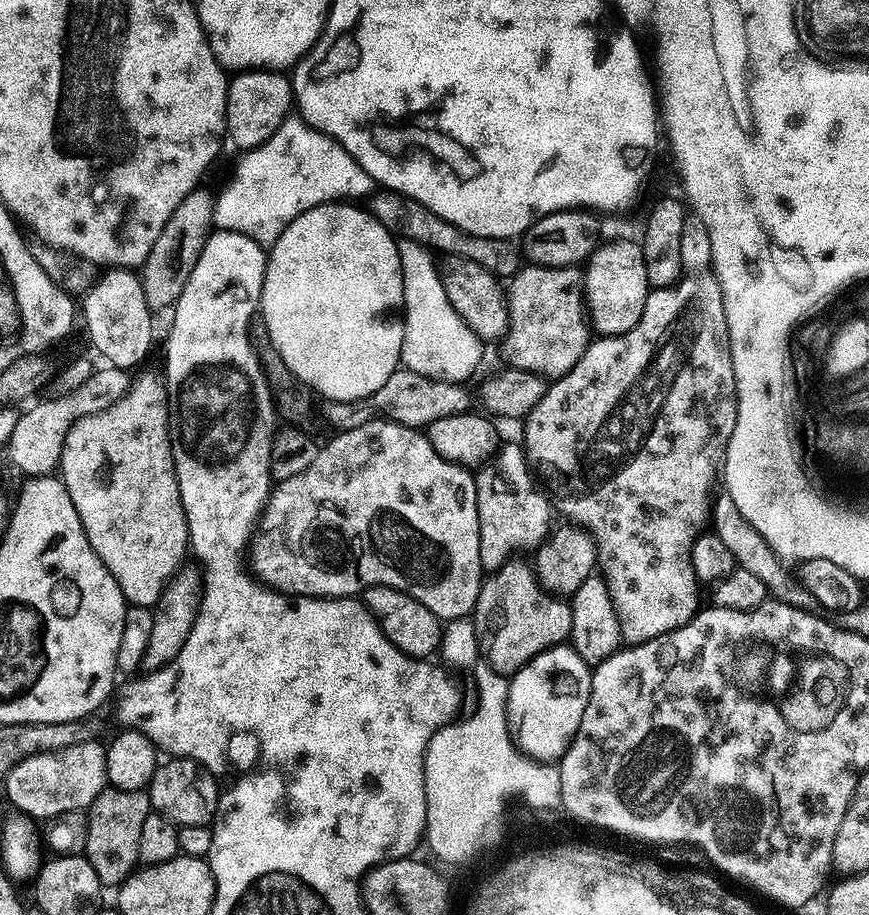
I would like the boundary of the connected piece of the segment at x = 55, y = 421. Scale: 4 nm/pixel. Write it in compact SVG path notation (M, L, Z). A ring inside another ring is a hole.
M75 386L69 393L61 396L49 395L45 399L38 401L33 408L19 413L17 426L8 440L12 444L11 467L15 471L24 472L25 477L49 475L49 472L57 467L52 460L52 444L64 444L70 426L97 410L94 398L90 398L84 390L77 390Z

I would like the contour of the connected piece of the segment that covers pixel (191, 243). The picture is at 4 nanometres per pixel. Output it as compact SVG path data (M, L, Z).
M195 188L190 194L186 194L186 198L182 198L182 202L178 202L178 210L170 214L170 222L166 222L162 234L158 234L154 250L150 250L146 262L142 265L144 297L149 308L153 310L168 310L175 305L190 278L190 270L194 270L209 236L214 231L216 196L208 193L206 188Z

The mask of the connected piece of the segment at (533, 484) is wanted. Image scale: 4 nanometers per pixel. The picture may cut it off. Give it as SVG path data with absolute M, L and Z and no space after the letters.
M505 443L496 455L475 473L478 554L481 569L488 574L498 571L517 554L524 554L520 552L535 553L548 539L553 527L553 505L538 487L534 473L528 467L528 457L525 456L523 447L519 443L507 444Z

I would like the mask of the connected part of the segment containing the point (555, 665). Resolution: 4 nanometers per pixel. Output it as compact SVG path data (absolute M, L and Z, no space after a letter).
M571 646L551 648L518 669L508 681L508 729L517 748L541 762L556 762L572 744L590 698L592 668Z

